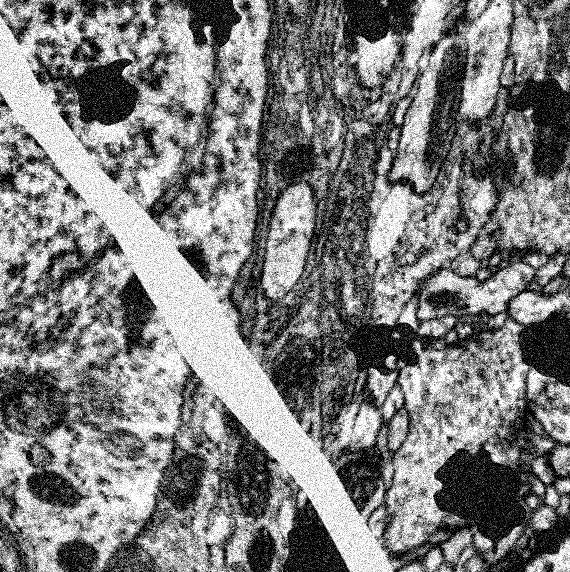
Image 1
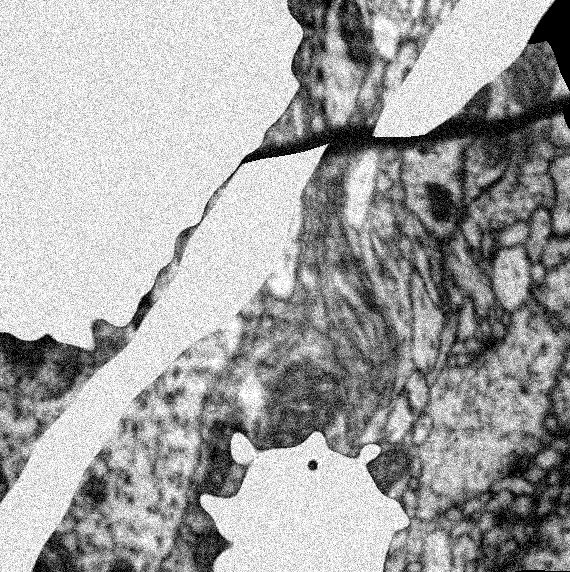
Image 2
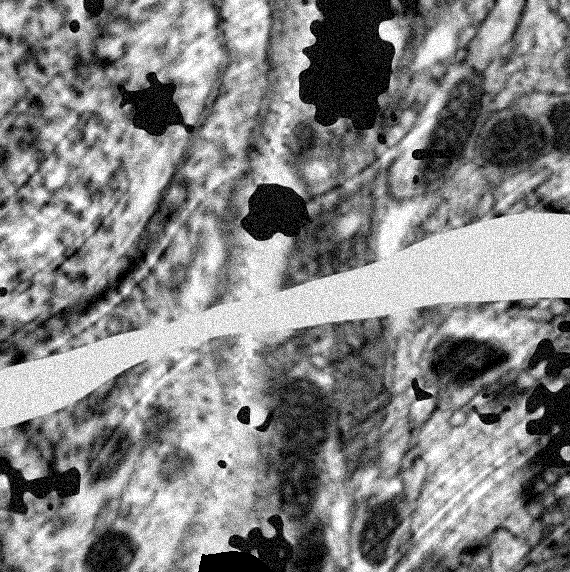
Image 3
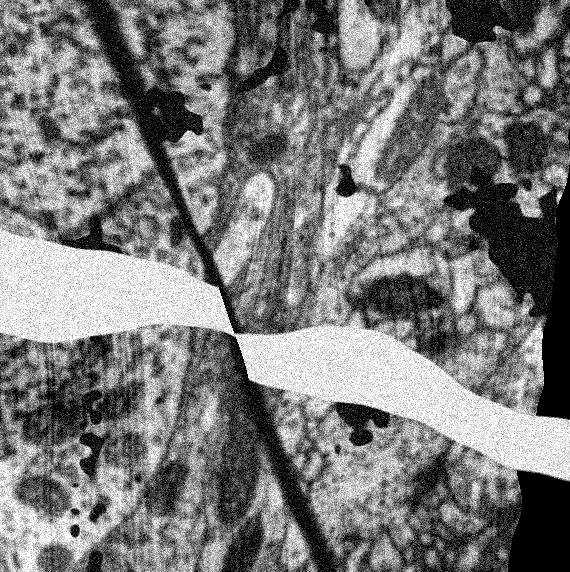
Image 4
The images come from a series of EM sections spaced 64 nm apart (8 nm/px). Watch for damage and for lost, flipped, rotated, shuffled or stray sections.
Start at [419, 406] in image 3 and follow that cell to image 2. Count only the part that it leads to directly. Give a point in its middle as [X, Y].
[428, 319]

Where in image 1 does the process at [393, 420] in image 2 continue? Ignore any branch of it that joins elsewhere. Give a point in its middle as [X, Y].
[367, 422]

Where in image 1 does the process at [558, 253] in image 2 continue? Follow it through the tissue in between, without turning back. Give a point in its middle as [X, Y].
[559, 285]

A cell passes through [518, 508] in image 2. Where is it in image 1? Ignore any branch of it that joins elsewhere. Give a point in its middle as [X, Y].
[466, 413]

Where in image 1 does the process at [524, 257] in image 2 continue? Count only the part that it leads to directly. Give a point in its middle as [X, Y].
[445, 292]

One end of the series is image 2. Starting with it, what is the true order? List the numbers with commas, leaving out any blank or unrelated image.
2, 1, 4, 3

